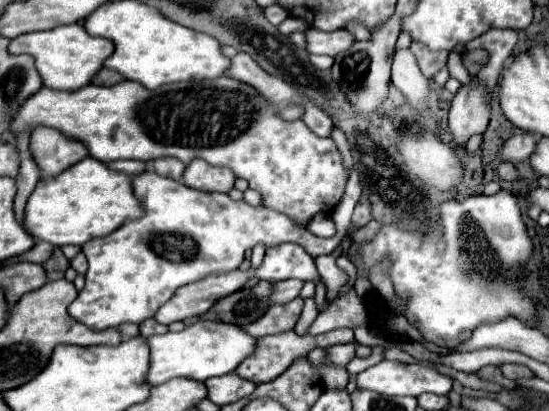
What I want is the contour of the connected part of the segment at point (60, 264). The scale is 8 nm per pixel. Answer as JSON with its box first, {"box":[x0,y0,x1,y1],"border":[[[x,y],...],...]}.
{"box":[43,247,69,281],"border":[[[59,247],[53,249],[51,257],[43,263],[45,267],[45,273],[47,273],[47,281],[53,281],[53,279],[63,279],[65,277],[65,271],[69,267],[69,261],[65,259],[65,255],[61,253]]]}

